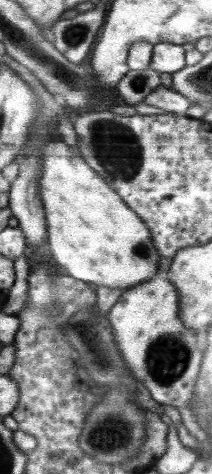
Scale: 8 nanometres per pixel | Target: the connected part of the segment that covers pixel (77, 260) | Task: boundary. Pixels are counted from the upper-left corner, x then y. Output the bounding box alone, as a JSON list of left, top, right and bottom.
[39,141,161,291]

